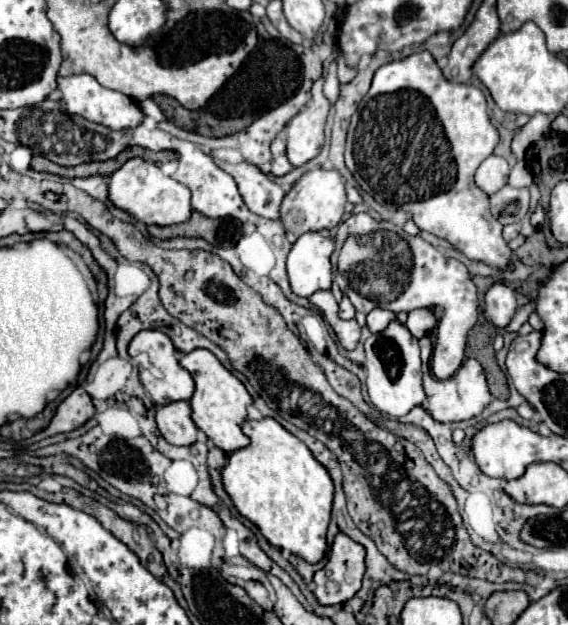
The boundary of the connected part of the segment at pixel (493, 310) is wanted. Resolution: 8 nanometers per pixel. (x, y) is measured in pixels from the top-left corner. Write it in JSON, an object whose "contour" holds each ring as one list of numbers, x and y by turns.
{"contour":[[495,283,485,295,485,313,499,331,505,331,517,313,515,291,503,283]]}

